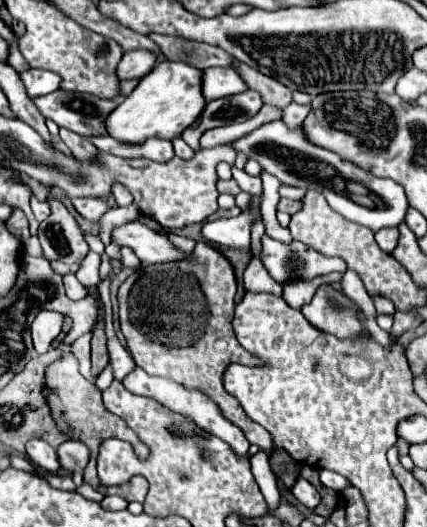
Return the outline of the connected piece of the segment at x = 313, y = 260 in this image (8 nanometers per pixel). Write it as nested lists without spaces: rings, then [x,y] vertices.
[[[269,235],[261,237],[261,263],[279,283],[287,279],[311,279],[331,271],[345,273],[347,265],[339,257],[323,257],[309,245],[293,241],[291,245],[279,243]]]

